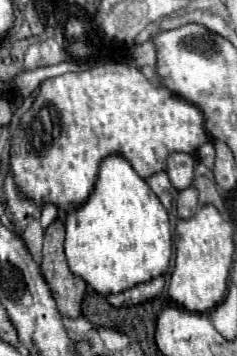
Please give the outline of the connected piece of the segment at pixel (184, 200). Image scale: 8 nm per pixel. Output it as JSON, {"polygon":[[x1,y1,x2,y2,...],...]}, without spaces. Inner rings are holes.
{"polygon":[[191,186,187,190,181,190,177,196,177,214,179,218,191,218,199,208,197,202,197,190]]}

